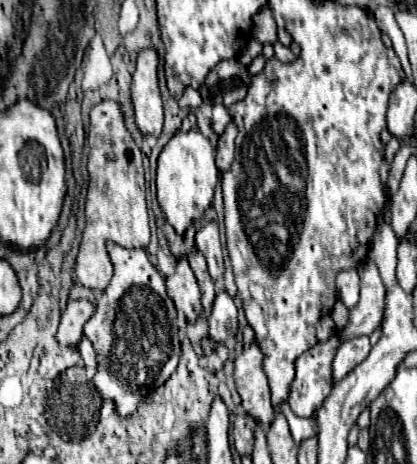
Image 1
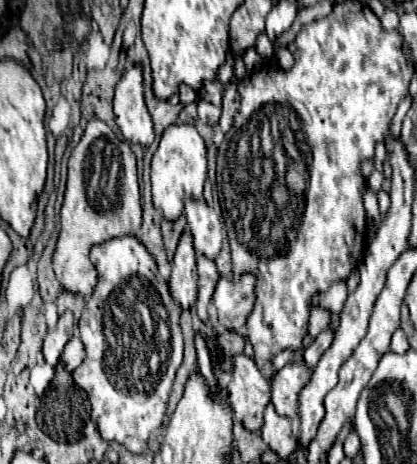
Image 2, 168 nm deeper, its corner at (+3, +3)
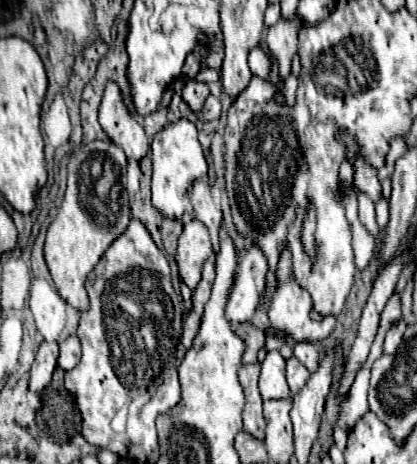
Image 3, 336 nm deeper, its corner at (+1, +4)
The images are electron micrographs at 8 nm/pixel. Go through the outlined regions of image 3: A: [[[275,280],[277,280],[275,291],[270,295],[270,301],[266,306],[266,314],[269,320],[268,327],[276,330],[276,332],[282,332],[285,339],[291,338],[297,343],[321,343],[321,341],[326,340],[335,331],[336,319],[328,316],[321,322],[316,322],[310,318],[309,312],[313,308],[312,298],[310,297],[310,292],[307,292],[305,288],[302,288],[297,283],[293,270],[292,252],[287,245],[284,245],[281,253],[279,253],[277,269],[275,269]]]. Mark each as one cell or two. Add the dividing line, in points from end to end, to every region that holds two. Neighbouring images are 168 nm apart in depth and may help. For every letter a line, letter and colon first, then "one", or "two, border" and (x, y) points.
A: one

